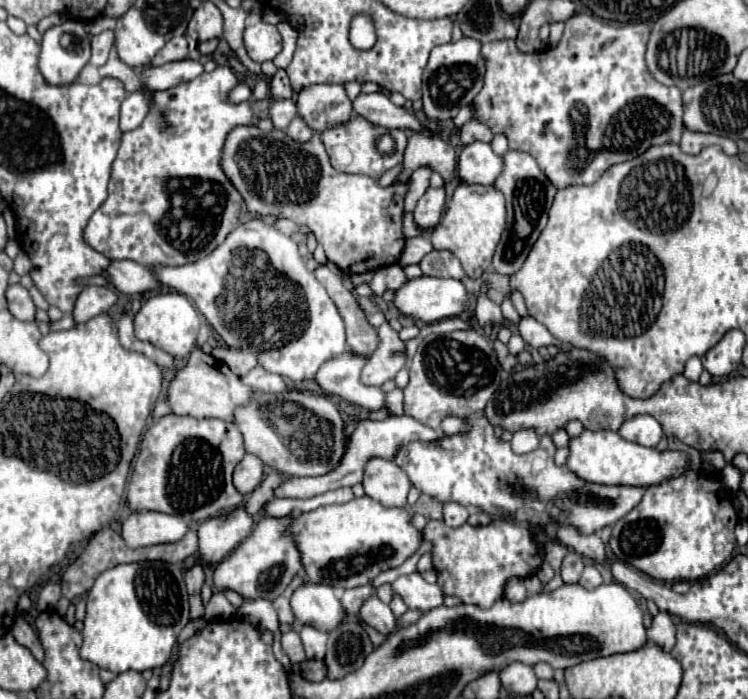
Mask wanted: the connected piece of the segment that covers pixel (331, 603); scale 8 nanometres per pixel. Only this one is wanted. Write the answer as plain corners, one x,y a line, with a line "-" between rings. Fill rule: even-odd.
303,583
297,587
291,597
291,609
301,625
311,625
319,631
335,629
345,617
333,589
321,583

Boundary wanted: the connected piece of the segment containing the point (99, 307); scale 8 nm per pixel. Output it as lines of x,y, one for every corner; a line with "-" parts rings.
99,285
85,287
85,289
81,289
81,293
75,301
73,319
75,319
75,323
85,323
95,315
105,313
115,301
117,301
117,295
111,287
99,287

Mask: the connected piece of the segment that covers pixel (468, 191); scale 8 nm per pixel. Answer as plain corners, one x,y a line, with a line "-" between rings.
459,185
453,193
453,197
447,203
447,209
435,227
435,231
429,235
435,249
451,251
459,257
463,271
471,279
479,279
489,267
495,253
495,247
499,243
499,237
505,229
505,201
503,195
495,187
483,187
483,185

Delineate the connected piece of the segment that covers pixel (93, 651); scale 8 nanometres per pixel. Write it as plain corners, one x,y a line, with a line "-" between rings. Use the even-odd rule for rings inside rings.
143,561
103,571
87,595
81,657
113,673
159,669
169,661
171,647
189,623
189,601
183,563

